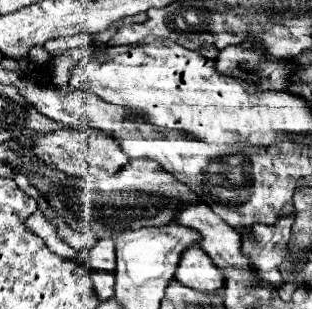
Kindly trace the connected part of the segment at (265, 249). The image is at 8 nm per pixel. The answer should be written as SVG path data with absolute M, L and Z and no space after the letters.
M281 217L275 225L255 225L255 249L247 245L245 233L241 233L243 253L251 257L265 285L283 283L281 265L283 261L291 261L291 227L293 217Z

